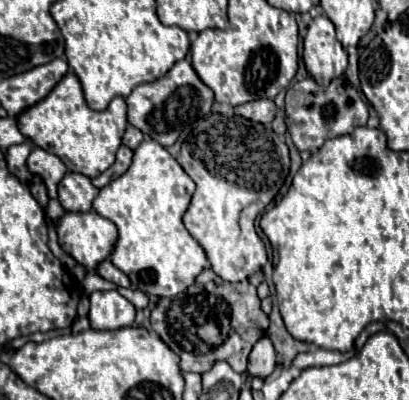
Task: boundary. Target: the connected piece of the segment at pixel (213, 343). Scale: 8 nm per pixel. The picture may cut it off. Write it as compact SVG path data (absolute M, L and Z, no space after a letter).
M207 267L185 293L159 299L151 311L151 329L179 357L183 371L205 373L213 361L227 361L237 373L245 373L251 347L269 331L269 317L261 311L257 289L249 281L227 283Z

